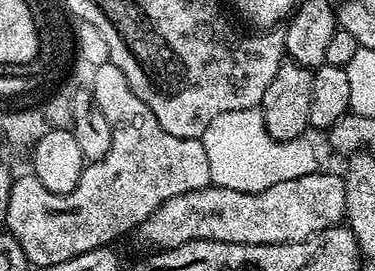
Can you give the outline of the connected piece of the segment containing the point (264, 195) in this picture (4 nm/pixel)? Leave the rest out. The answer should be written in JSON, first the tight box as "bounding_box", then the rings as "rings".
{"bounding_box":[138,170,346,250],"rings":[[[317,170],[304,177],[277,182],[261,192],[244,193],[209,186],[178,194],[154,210],[138,227],[138,234],[156,250],[177,248],[195,240],[231,244],[293,244],[302,242],[345,219],[346,186],[343,175]]]}

